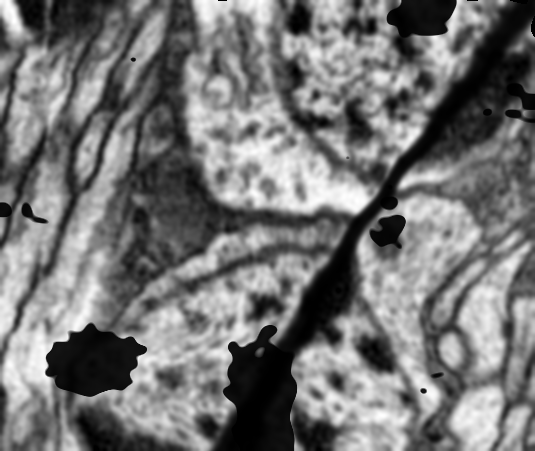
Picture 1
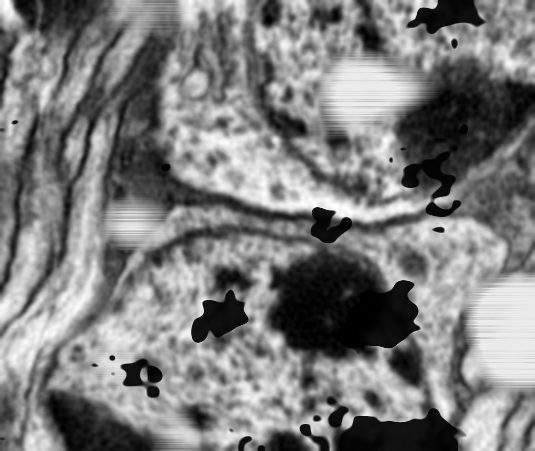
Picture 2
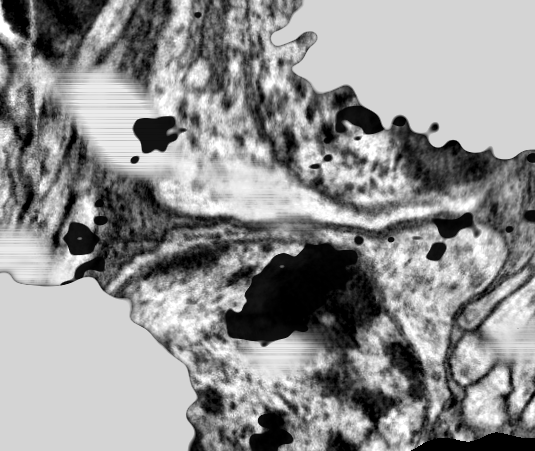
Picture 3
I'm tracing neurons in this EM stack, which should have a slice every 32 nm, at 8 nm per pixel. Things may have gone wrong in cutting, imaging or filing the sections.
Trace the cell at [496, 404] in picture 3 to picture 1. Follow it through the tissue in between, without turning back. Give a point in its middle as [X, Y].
[474, 423]

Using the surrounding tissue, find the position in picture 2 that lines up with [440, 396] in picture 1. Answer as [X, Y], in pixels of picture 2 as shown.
[451, 409]

